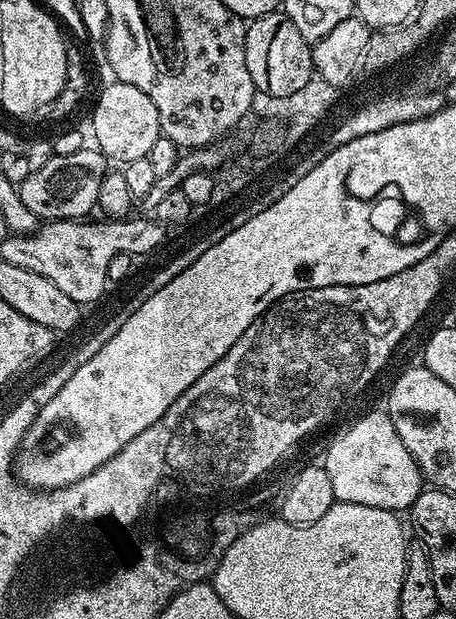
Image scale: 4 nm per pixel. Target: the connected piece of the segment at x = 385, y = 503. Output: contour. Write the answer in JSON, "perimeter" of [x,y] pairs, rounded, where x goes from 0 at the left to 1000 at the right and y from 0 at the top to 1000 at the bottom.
{"perimeter":[[[794,670],[761,696],[750,696],[724,716],[711,753],[719,777],[728,777],[728,796],[743,813],[807,816],[825,822],[888,827],[930,790],[925,761],[912,751],[904,732],[886,725],[877,700],[860,687],[855,672]]]}

